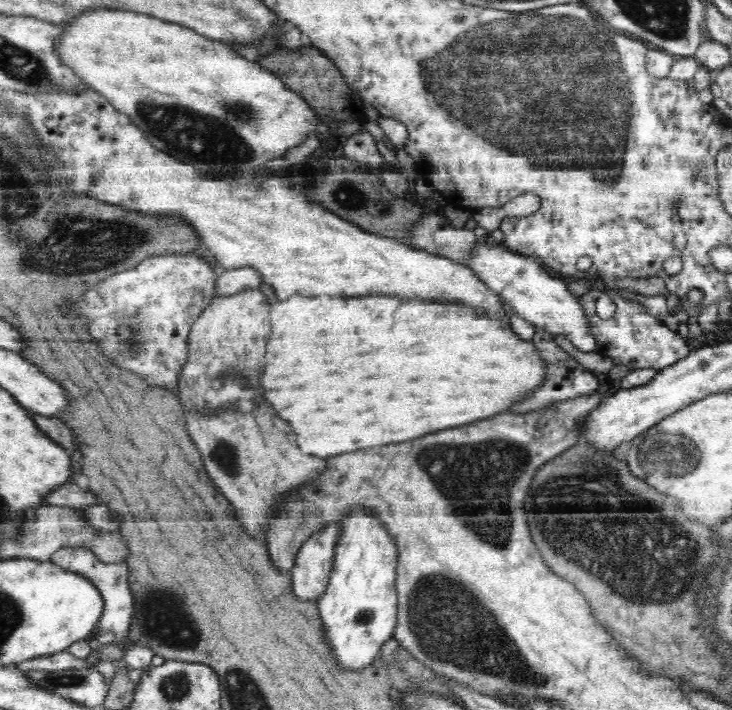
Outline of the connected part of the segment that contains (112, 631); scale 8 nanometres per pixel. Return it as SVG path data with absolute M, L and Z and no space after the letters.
M84 546L62 547L52 554L51 561L66 570L77 571L78 574L85 575L90 582L100 591L104 608L98 620L98 632L96 632L96 641L102 644L124 644L126 634L130 630L130 623L133 613L133 596L128 586L129 568L124 561L117 563L102 563L92 549Z

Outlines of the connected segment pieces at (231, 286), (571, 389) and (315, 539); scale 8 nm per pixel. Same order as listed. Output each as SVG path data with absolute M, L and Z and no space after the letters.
M242 266L242 268L223 271L216 281L217 289L213 292L214 297L253 290L262 284L261 274L254 270L253 266Z
M536 330L533 335L534 350L542 361L546 361L546 380L543 380L540 390L536 390L528 400L522 404L514 406L510 412L516 414L526 414L537 412L538 409L548 408L557 402L573 400L576 397L586 397L589 394L596 393L598 388L598 379L583 365L578 363L574 357L568 355L555 341L548 331Z
M331 522L306 539L298 549L290 573L291 588L298 599L316 602L325 593L333 569L338 530L338 523Z

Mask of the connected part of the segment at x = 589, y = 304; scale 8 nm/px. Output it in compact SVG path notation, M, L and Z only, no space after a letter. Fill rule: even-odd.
M603 288L589 290L586 294L578 296L578 301L588 317L590 331L596 339L596 352L611 358L615 365L623 364L630 370L640 368L653 368L660 371L663 368L672 366L688 356L688 343L686 339L680 337L677 331L671 330L661 320L652 316L648 309L642 305L628 301L619 294L608 292ZM602 294L611 297L616 305L615 314L610 320L602 320L596 315L596 301Z

